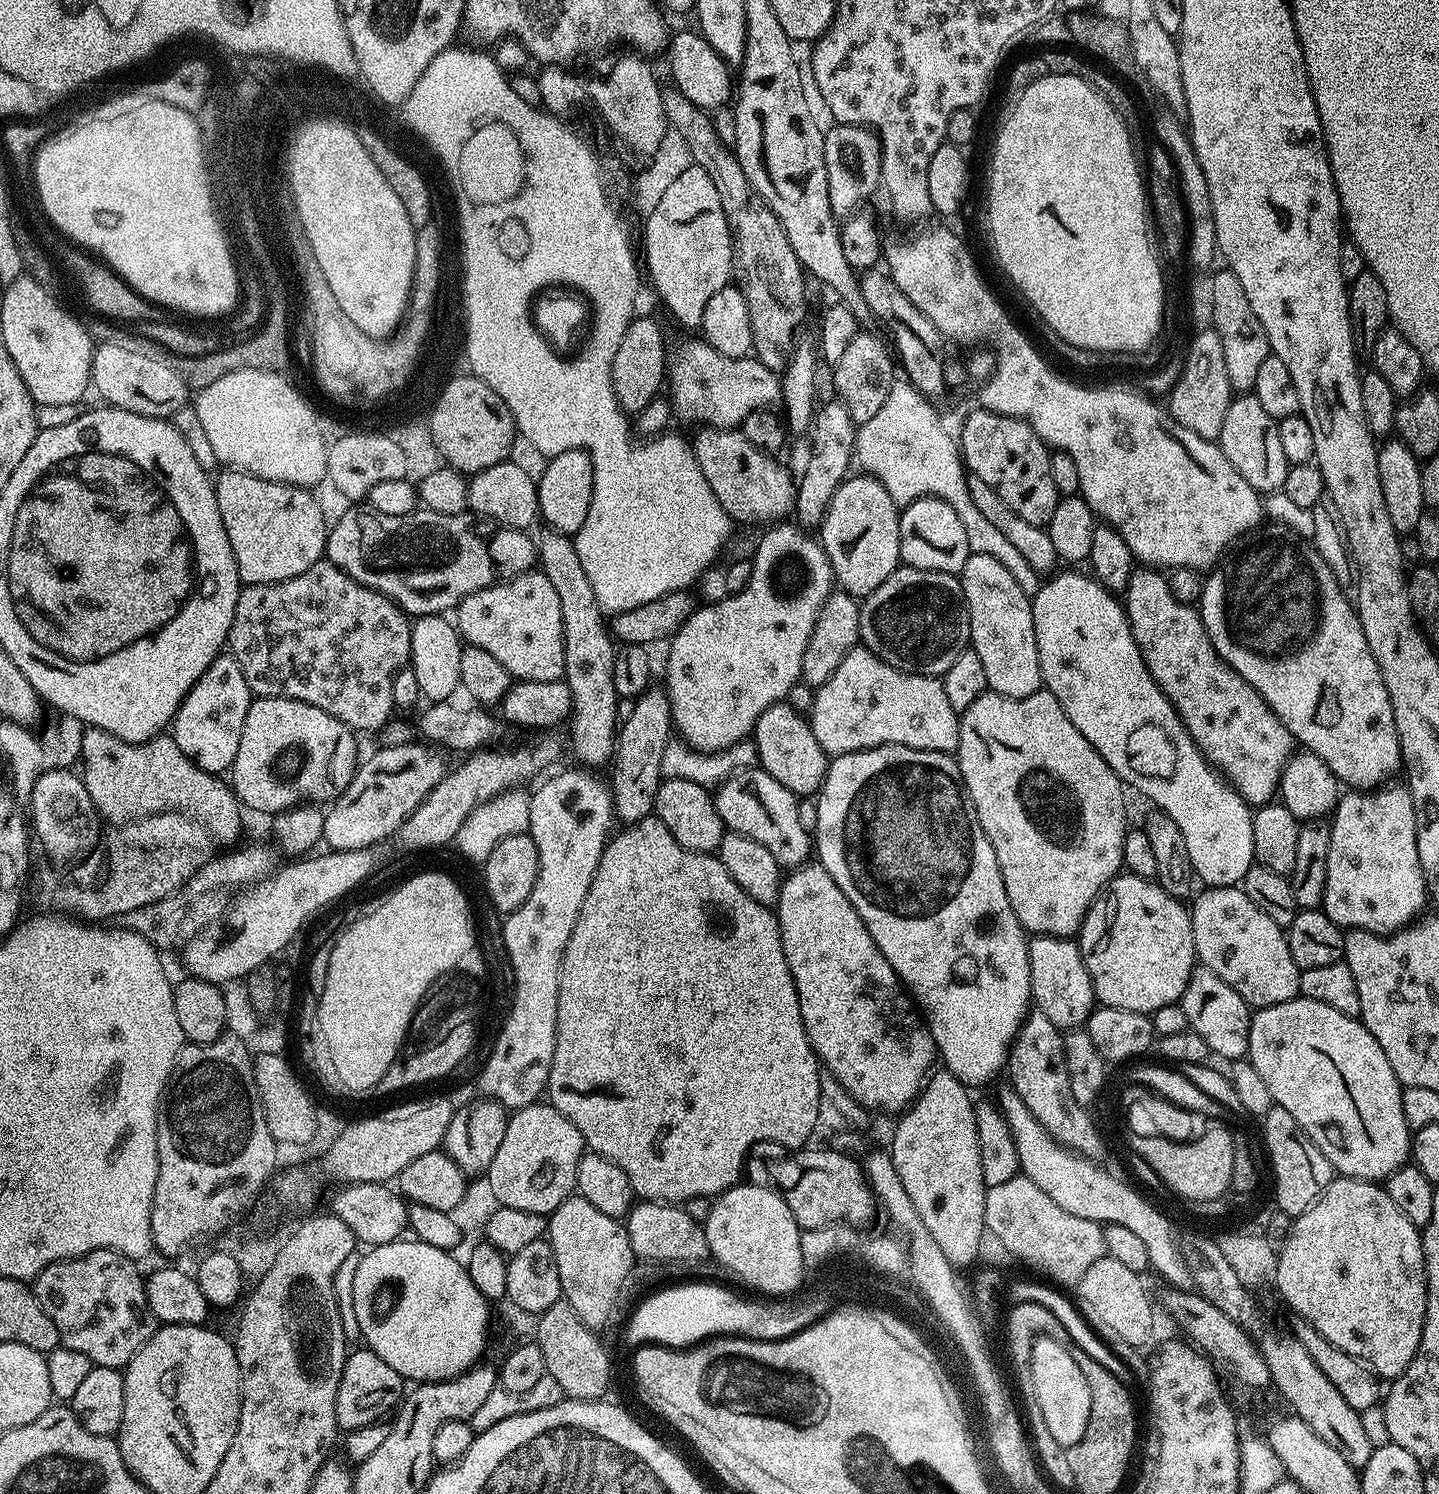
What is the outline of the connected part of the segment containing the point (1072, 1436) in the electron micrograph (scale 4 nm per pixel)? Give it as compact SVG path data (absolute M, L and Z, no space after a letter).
M1041 1336L1032 1344L1032 1396L1036 1399L1036 1408L1040 1411L1040 1416L1044 1419L1044 1428L1048 1431L1048 1436L1056 1444L1061 1444L1061 1449L1066 1450L1086 1434L1086 1422L1090 1422L1090 1386L1086 1386L1086 1377L1082 1370L1078 1370L1078 1362L1070 1358L1066 1346L1062 1346L1058 1340L1052 1340L1049 1336Z

